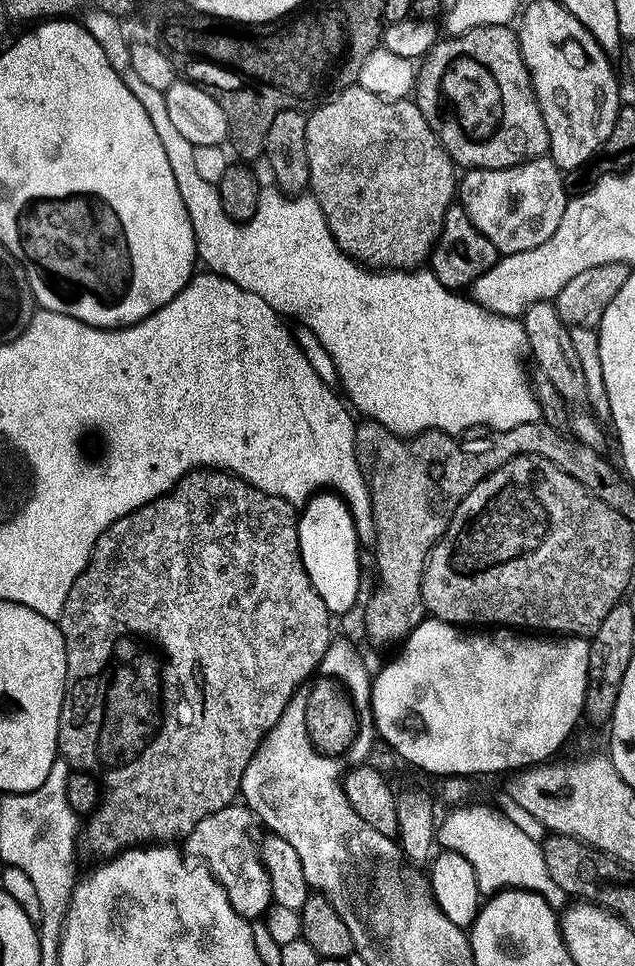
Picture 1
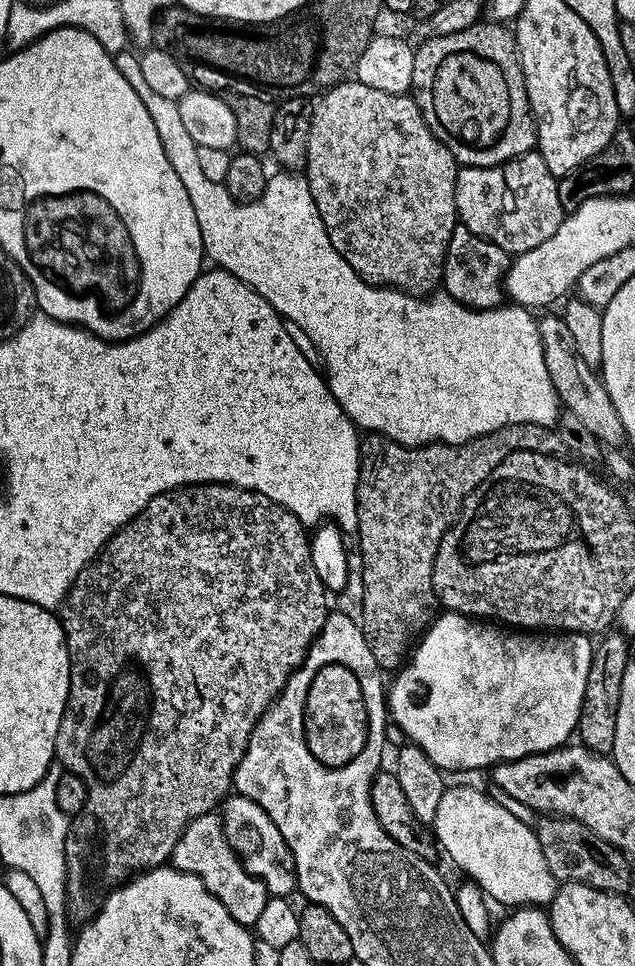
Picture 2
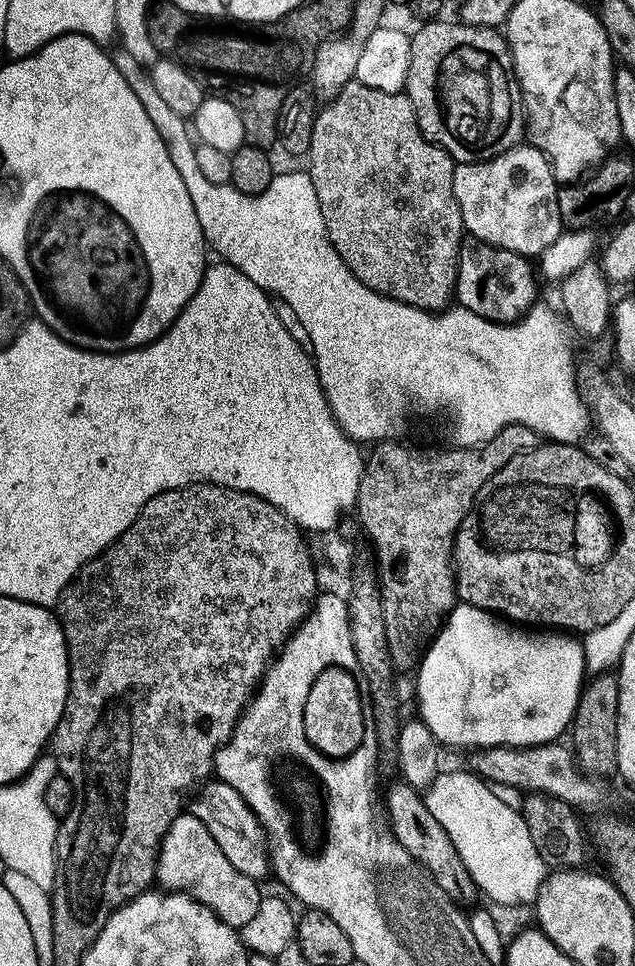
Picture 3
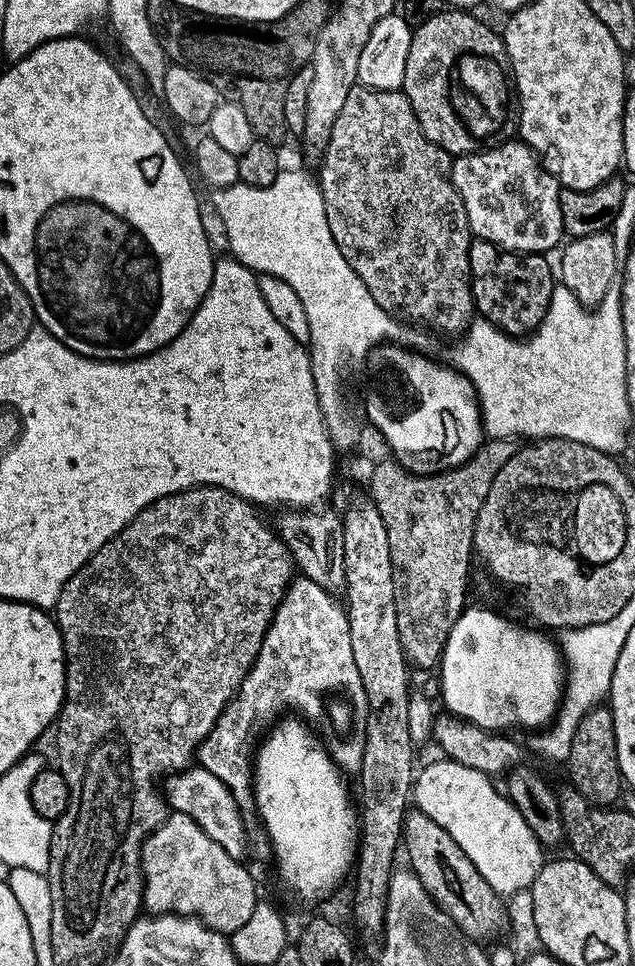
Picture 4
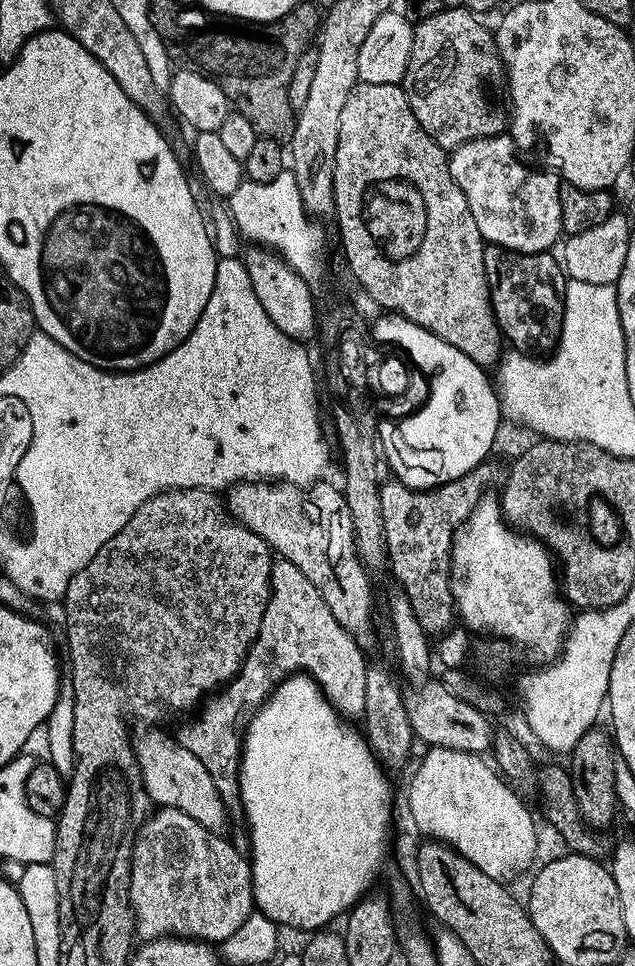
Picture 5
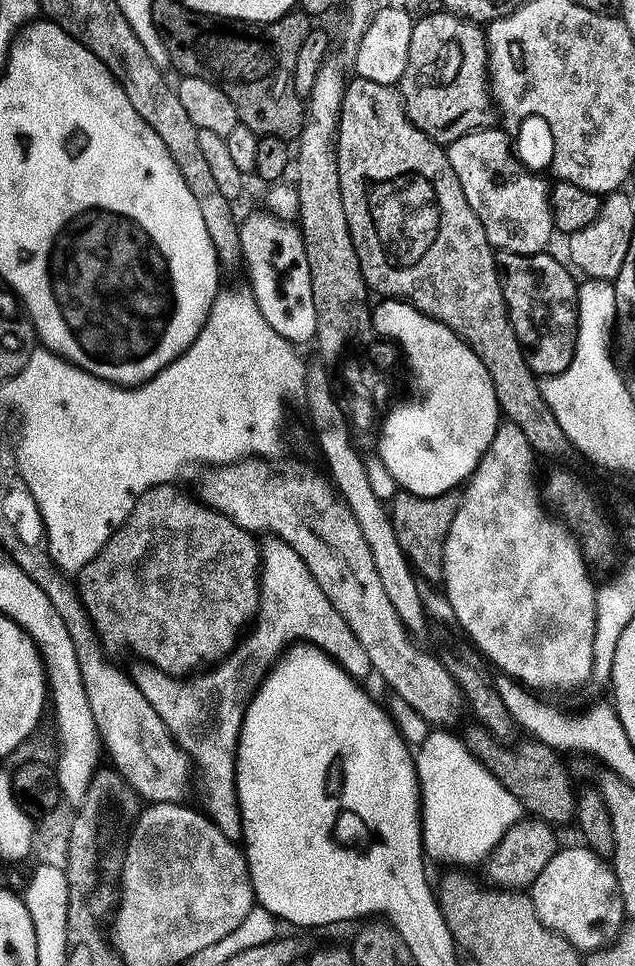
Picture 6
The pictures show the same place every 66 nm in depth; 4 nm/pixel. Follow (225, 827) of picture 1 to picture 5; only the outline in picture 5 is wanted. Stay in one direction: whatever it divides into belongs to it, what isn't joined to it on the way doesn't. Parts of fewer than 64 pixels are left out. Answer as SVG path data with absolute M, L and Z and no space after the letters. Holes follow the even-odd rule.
M161 807L144 821L132 851L132 914L141 941L168 937L227 942L253 915L249 857L224 838L180 809Z

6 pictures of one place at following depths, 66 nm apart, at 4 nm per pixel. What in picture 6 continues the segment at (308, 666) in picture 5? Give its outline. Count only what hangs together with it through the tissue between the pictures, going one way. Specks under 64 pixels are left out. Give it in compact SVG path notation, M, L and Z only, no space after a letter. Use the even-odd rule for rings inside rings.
M275 538L265 541L260 544L260 604L251 625L252 633L250 628L223 660L191 678L177 678L153 668L147 662L136 662L130 669L131 680L146 696L169 733L175 737L177 745L188 756L194 765L195 775L200 775L203 811L233 842L239 841L242 836L240 803L236 801L240 727L248 701L273 664L289 646L307 642L315 648L323 648L324 653L353 678L361 678L372 672L372 663L366 658L366 650L362 650L358 638L354 638L354 630L350 630L350 626L346 626L346 618L342 618L342 614L330 606L330 598L322 594L306 562L298 558L298 550Z

